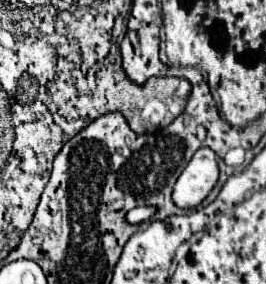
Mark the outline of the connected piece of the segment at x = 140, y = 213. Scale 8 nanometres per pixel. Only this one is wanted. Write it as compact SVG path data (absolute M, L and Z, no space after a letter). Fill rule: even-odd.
M136 207L136 209L132 209L130 213L128 213L128 221L130 223L142 223L142 221L146 221L146 219L150 219L152 215L156 213L156 207Z

